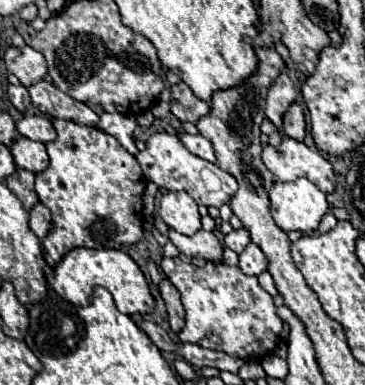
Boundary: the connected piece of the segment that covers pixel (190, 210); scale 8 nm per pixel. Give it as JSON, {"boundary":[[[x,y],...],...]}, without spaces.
{"boundary":[[[167,192],[161,198],[159,216],[163,222],[185,236],[193,236],[201,230],[201,216],[195,200],[187,192]]]}

